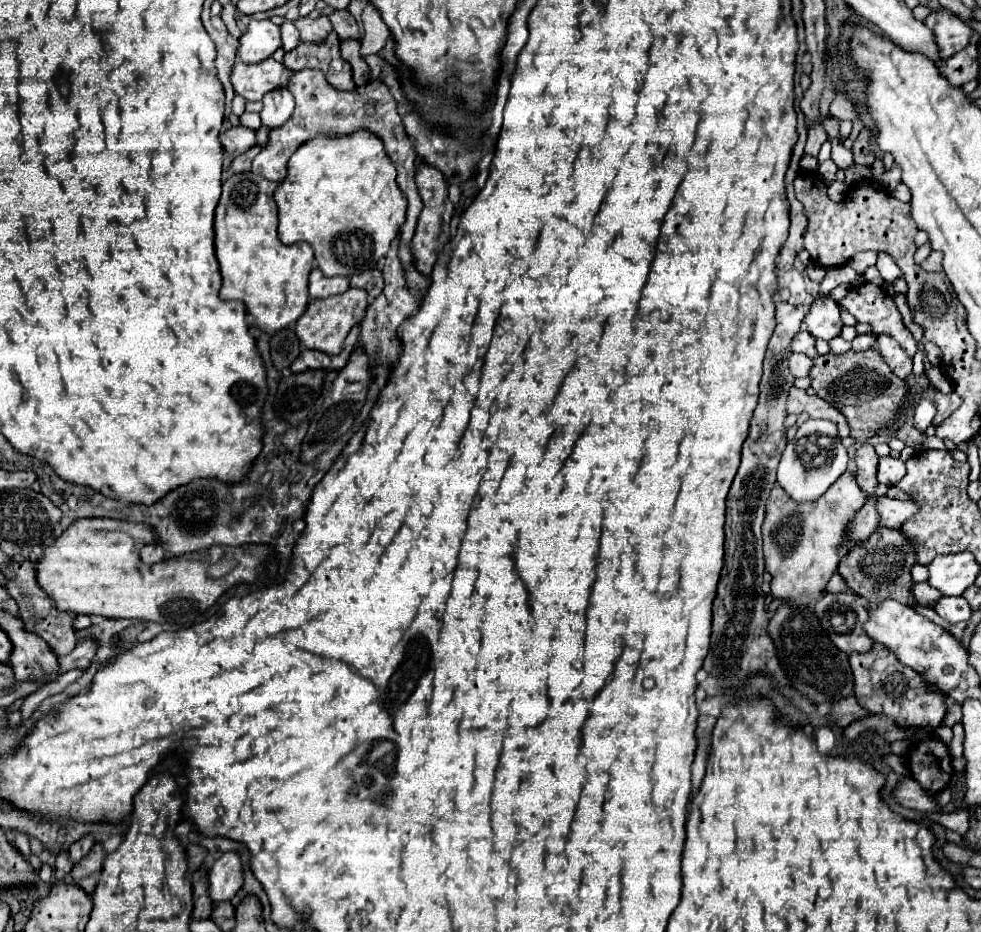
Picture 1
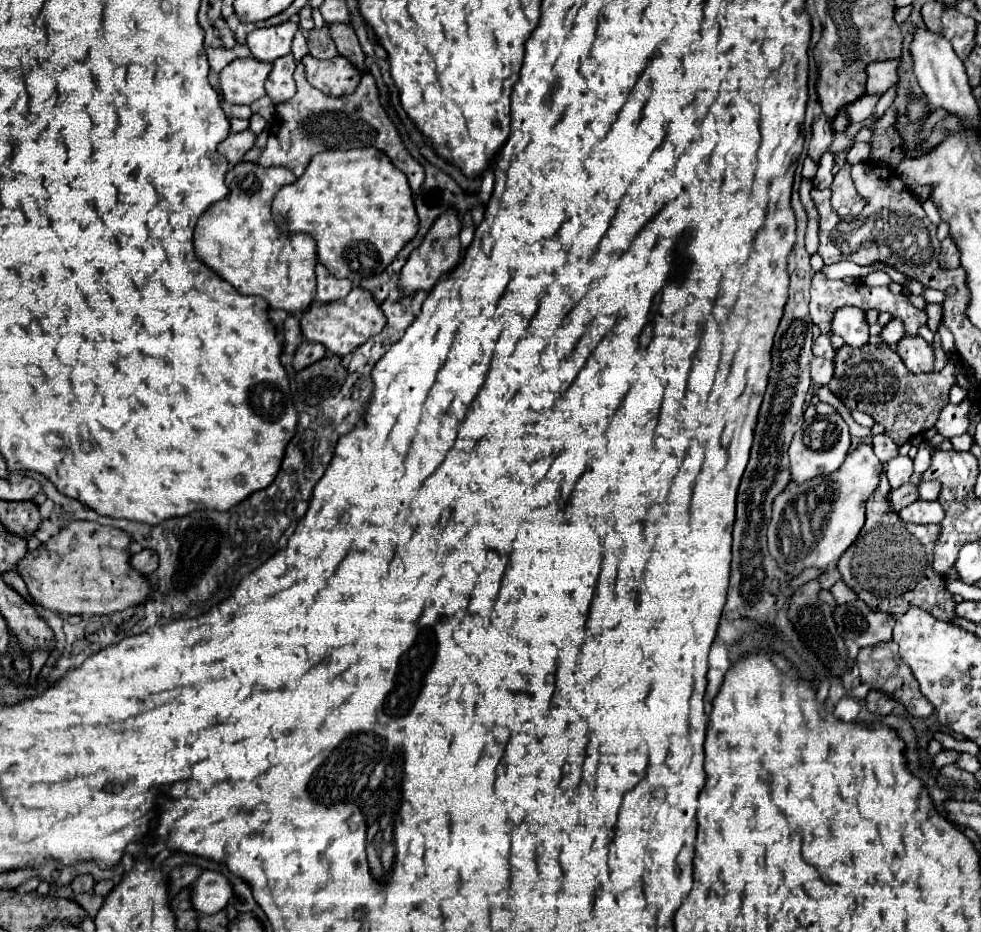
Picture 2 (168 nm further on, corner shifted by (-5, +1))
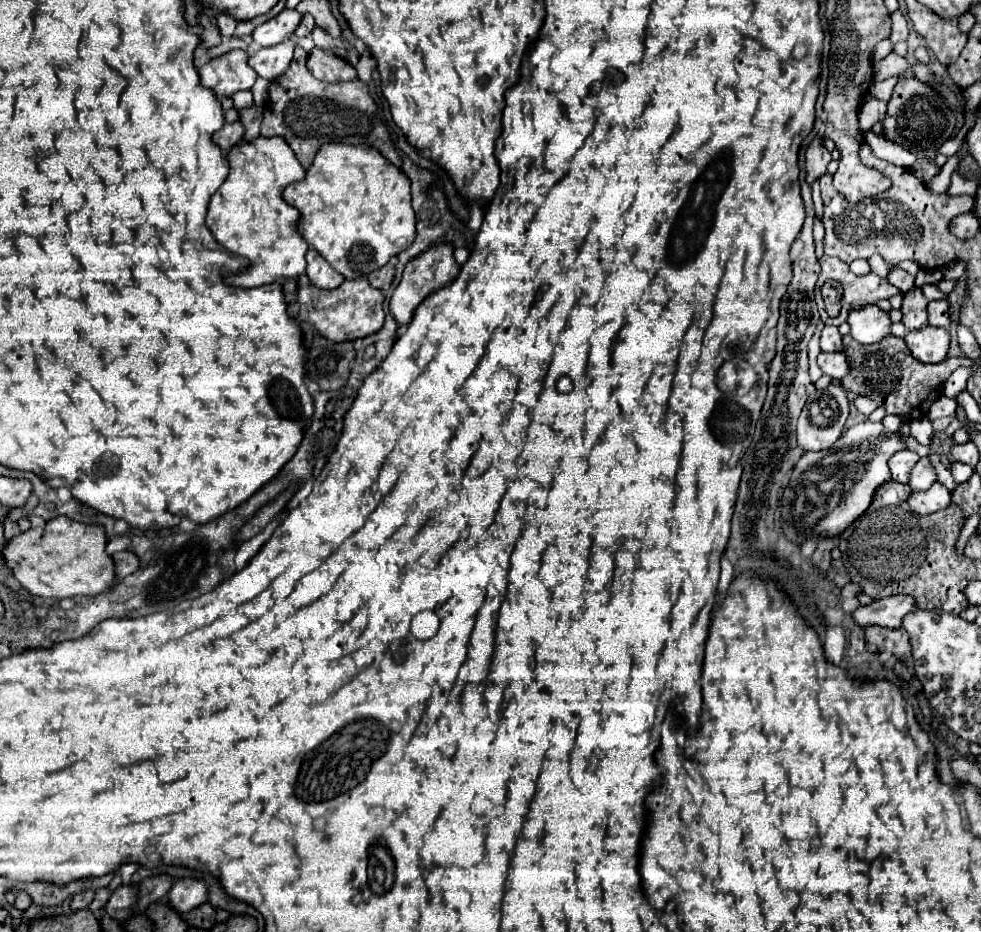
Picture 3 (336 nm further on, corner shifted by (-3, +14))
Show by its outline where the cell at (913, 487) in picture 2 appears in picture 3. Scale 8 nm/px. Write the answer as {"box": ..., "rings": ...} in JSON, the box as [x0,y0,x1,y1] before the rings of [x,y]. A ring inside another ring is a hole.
{"box":[908,458,936,490],"rings":[[[920,458],[918,464],[912,468],[910,472],[910,480],[908,480],[908,486],[912,490],[928,490],[932,484],[936,482],[936,472],[934,468],[930,466],[930,460],[928,458]]]}

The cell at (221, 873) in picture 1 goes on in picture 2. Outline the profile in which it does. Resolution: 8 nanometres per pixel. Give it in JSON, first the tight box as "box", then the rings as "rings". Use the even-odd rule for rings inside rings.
{"box":[192,871,232,915],"rings":[[[204,871],[192,885],[192,909],[200,915],[214,915],[228,905],[232,897],[230,881],[218,871]]]}

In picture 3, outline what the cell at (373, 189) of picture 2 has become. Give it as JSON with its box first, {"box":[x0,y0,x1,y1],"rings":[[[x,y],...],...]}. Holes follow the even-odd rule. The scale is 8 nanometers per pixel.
{"box":[284,144,416,278],"rings":[[[324,144],[306,178],[284,190],[284,200],[300,210],[300,232],[344,278],[366,276],[406,250],[416,234],[410,204],[410,180],[376,148]]]}

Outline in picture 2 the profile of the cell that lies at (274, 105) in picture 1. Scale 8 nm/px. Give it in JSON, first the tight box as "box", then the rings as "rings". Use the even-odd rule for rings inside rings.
{"box":[266,55,296,103],"rings":[[[284,55],[272,61],[272,71],[266,81],[266,93],[272,97],[274,103],[288,101],[288,97],[296,93],[296,83],[292,77],[294,67],[296,67],[296,61],[292,55]]]}

